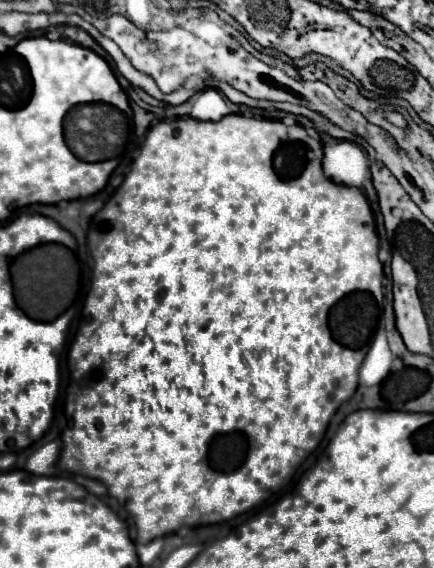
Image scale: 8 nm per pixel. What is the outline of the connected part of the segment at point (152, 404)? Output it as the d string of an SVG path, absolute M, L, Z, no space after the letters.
M229 114L223 116L219 122L203 122L203 120L193 120L191 116L185 118L175 118L175 120L165 120L159 122L157 126L153 126L147 134L147 140L141 148L141 154L137 156L137 160L133 162L129 174L125 176L123 184L119 186L119 190L115 192L113 200L103 206L103 210L99 210L93 216L93 222L89 224L89 232L87 232L87 242L89 242L89 252L95 260L95 278L89 290L89 296L85 300L85 324L81 324L83 332L77 334L71 352L69 352L69 366L73 368L73 376L75 382L79 384L79 390L75 394L75 412L73 412L73 424L71 428L67 428L61 434L61 442L63 442L63 452L61 452L61 468L65 468L67 472L73 474L83 474L89 478L97 478L101 482L107 484L109 494L115 496L125 510L135 518L135 526L137 526L137 542L151 542L153 538L177 532L177 526L201 526L201 524L217 524L217 522L225 522L233 516L239 516L247 510L251 510L253 506L261 504L263 500L269 498L271 490L279 490L293 474L293 470L319 446L327 424L331 420L331 416L335 414L335 410L353 396L355 388L357 388L357 370L363 362L363 348L365 354L373 342L375 330L377 330L377 322L383 314L383 264L377 258L379 252L379 238L375 232L375 218L371 212L371 206L363 194L361 188L355 186L345 186L345 184L335 184L331 178L327 178L323 174L323 144L319 138L313 138L307 134L307 130L299 124L293 126L285 126L279 120L257 120L257 118L247 118L241 114Z

